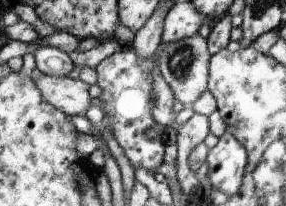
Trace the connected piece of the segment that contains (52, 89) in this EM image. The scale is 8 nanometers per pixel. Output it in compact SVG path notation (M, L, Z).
M35 73L33 82L42 92L42 98L57 110L62 111L63 114L69 116L84 114L92 106L88 92L90 86L82 80Z

